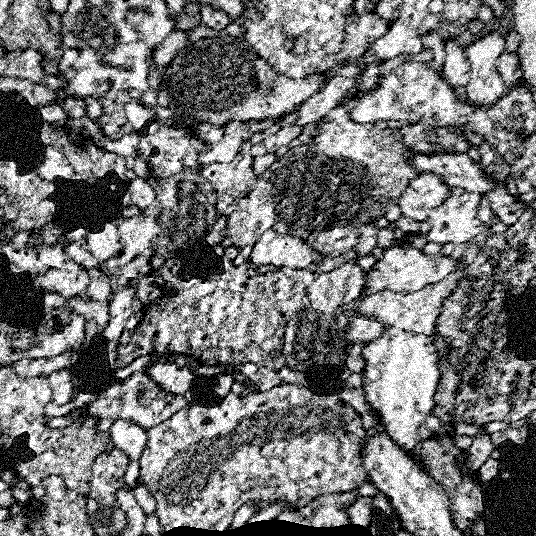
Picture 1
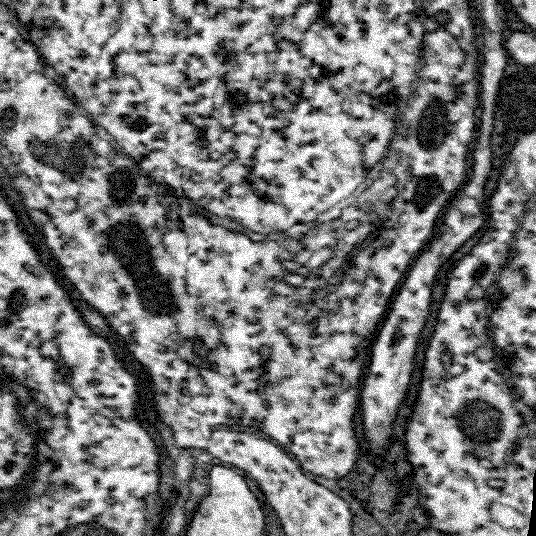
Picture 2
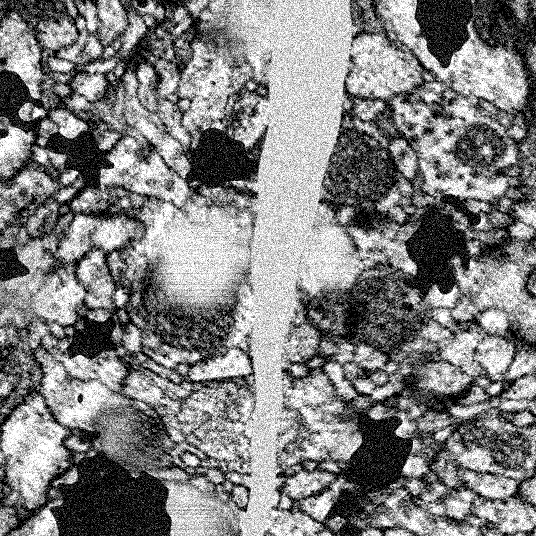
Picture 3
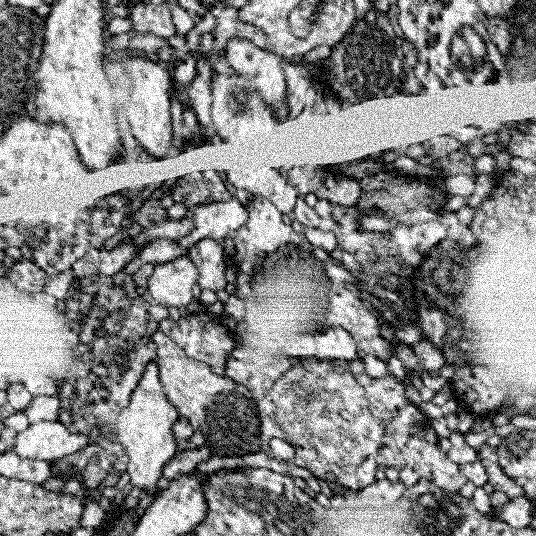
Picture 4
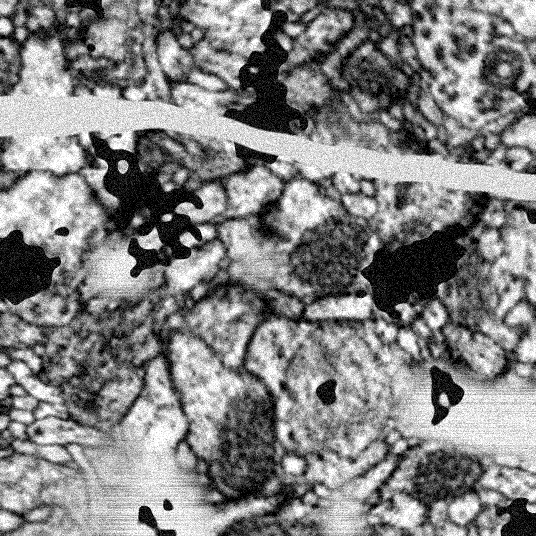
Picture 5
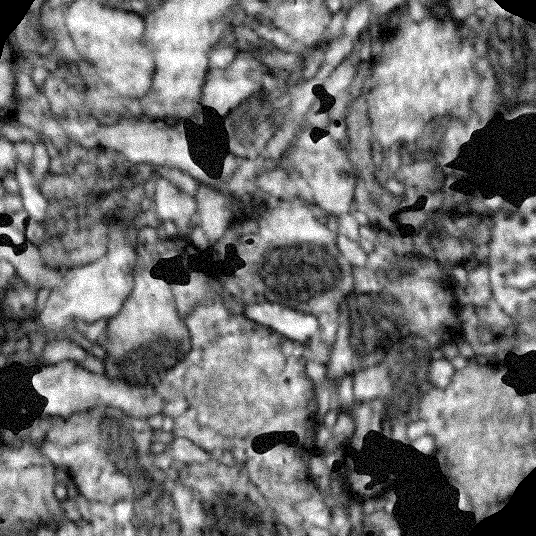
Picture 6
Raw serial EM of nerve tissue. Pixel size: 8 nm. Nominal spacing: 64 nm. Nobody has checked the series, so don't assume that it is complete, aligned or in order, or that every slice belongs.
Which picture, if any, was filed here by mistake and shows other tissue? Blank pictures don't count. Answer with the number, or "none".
2

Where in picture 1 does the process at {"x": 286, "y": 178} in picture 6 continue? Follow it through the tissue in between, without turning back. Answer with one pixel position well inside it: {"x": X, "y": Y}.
{"x": 455, "y": 170}

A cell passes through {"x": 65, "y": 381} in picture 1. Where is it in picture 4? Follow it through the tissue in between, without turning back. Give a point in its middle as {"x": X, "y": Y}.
{"x": 518, "y": 515}

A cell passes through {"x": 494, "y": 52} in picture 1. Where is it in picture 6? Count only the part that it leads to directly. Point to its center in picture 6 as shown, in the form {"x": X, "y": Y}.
{"x": 224, "y": 90}

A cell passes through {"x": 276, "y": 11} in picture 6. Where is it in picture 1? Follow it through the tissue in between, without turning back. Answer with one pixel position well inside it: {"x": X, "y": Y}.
{"x": 459, "y": 10}

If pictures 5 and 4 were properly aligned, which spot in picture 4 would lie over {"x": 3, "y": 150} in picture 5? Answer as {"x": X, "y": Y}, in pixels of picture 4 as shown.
{"x": 34, "y": 98}

